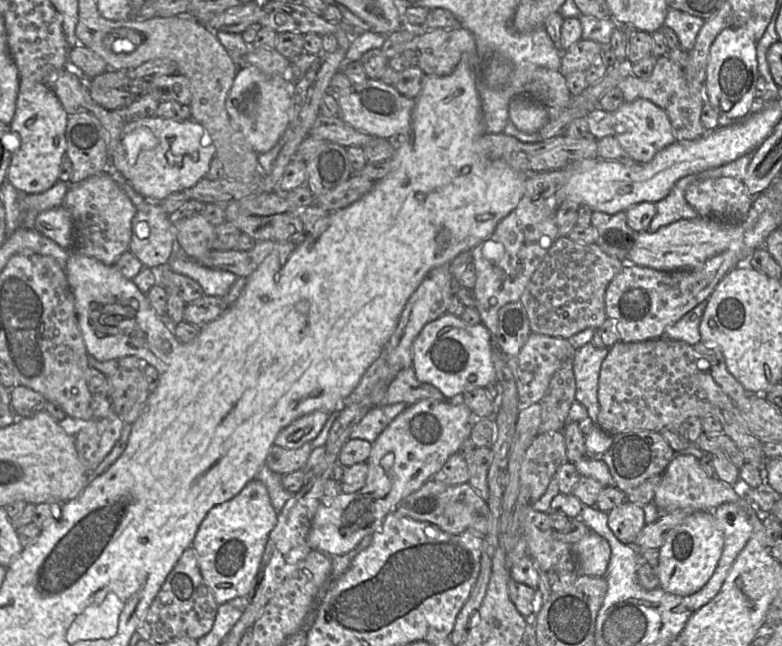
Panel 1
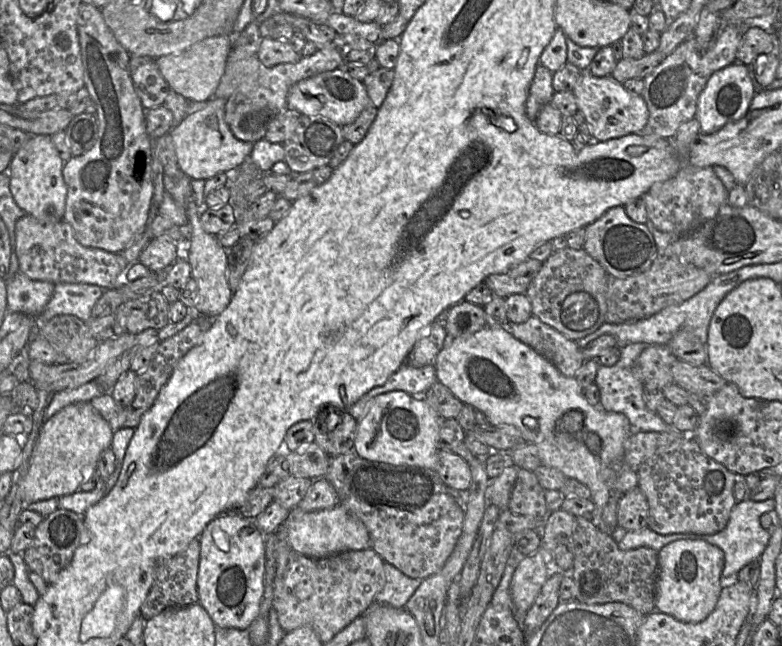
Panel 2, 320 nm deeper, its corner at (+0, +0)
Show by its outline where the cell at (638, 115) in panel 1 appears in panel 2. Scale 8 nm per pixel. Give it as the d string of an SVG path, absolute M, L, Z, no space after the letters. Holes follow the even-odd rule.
M587 70L582 71L572 92L578 110L583 113L585 122L591 125L593 137L604 142L631 133L640 133L649 119L649 110L642 95L629 92L611 75L596 77Z

